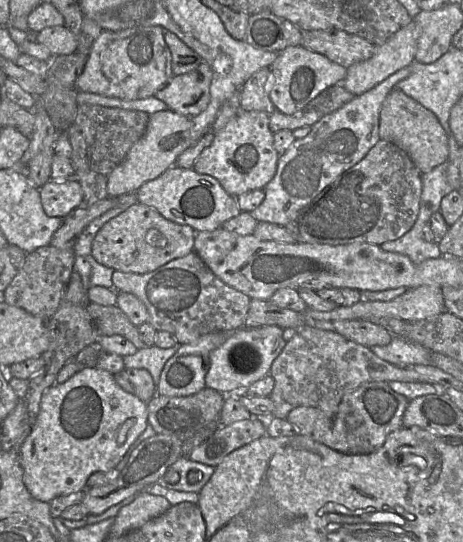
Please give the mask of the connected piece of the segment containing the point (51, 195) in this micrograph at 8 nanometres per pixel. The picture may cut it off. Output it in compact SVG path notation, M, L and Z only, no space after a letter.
M48 180L39 188L41 205L49 217L65 218L76 210L83 199L77 180Z

